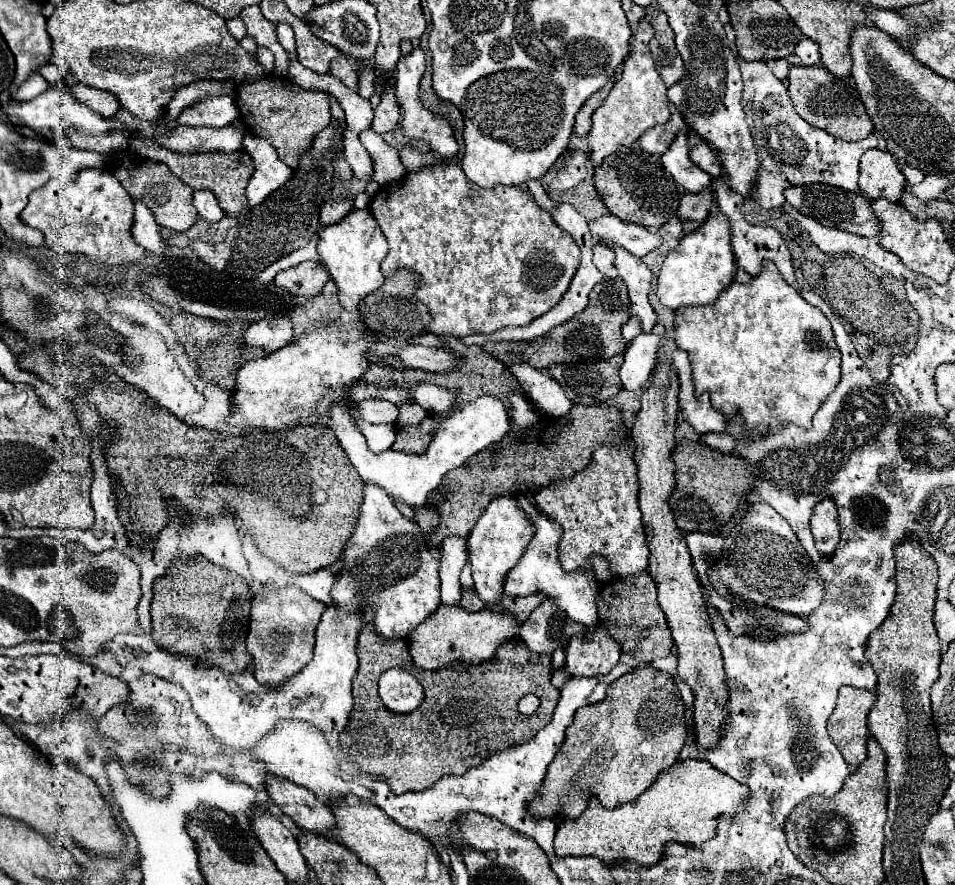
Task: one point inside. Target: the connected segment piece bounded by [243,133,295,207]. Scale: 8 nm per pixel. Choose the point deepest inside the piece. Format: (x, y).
(271, 173)

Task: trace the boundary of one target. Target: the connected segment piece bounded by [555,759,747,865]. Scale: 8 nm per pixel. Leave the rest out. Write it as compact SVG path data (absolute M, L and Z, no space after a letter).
M683 759L661 771L653 785L635 801L615 809L603 809L601 805L591 803L577 819L563 819L555 835L555 853L595 855L607 863L621 857L633 859L641 865L653 865L659 861L667 841L699 847L713 837L717 819L735 815L745 795L745 785L713 769L707 761Z

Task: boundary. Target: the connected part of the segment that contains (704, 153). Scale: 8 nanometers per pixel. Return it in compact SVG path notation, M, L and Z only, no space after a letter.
M699 143L699 145L691 147L689 157L691 157L691 161L693 161L699 169L703 169L705 173L709 173L713 179L717 179L717 177L721 175L719 159L717 159L715 151L711 151L711 149L709 149L709 145L707 145L707 143Z

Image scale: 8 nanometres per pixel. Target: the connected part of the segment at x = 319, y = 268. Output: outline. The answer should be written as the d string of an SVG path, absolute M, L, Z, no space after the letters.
M305 261L301 265L293 267L293 269L277 273L275 285L289 291L291 295L315 297L315 295L321 293L327 279L329 279L329 273L321 263Z

